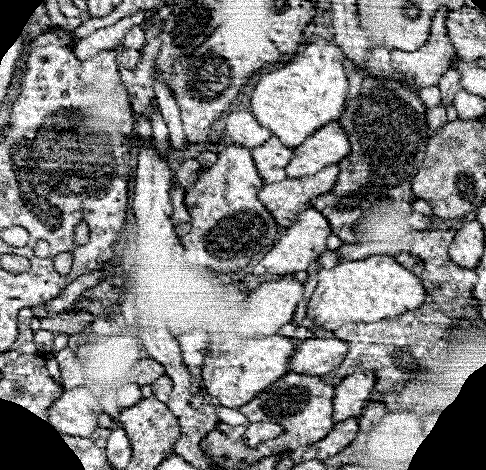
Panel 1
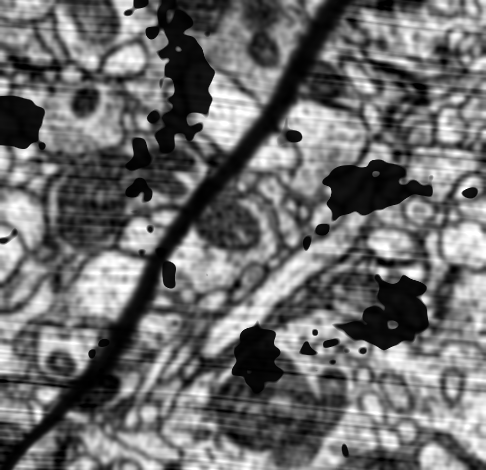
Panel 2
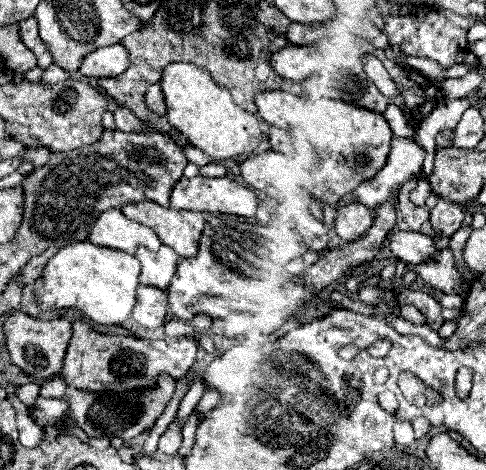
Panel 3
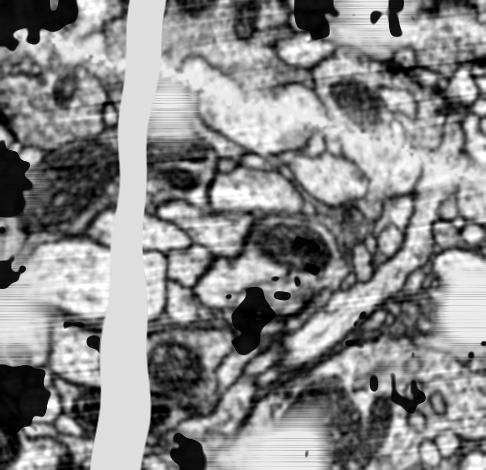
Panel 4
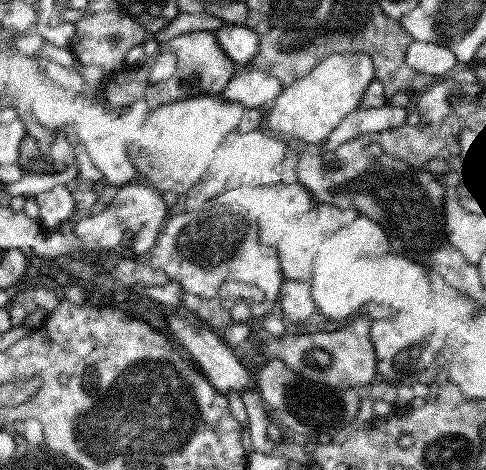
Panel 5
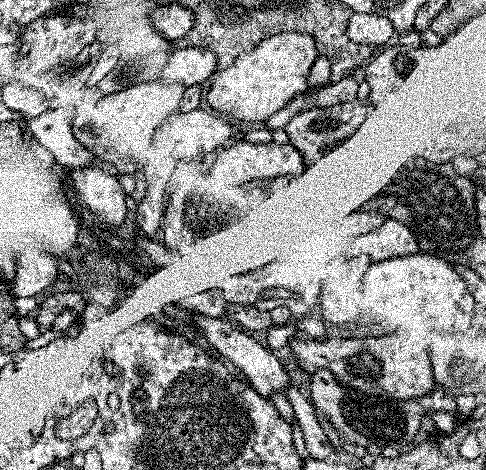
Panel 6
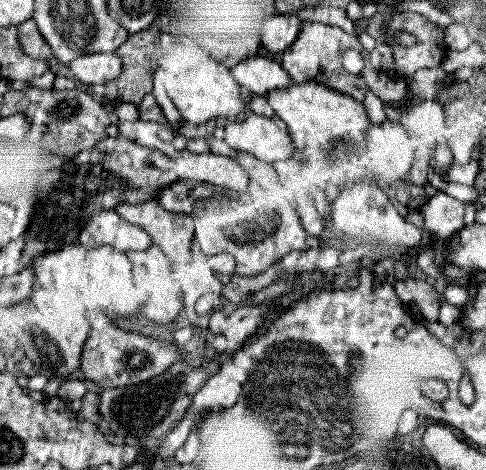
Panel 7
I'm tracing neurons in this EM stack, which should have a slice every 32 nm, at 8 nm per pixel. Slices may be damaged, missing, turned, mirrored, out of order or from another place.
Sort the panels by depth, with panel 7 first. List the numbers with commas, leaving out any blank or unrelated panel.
7, 5, 6, 3, 2, 1, 4

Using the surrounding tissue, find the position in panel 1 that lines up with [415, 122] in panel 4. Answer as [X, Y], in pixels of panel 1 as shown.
[230, 437]

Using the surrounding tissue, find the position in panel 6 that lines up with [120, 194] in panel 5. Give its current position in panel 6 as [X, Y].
[72, 174]

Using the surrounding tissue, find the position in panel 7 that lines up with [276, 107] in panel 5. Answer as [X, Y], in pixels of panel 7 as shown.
[238, 94]

